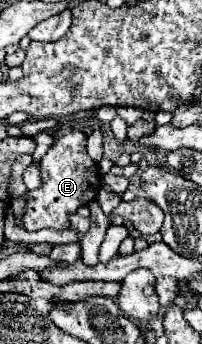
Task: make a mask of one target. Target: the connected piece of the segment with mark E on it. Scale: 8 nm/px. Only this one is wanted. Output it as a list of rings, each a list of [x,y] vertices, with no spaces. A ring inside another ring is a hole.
[[[62,127],[54,131],[54,145],[42,157],[42,187],[36,191],[26,191],[24,201],[26,209],[20,219],[20,225],[26,231],[38,229],[68,229],[68,215],[76,213],[78,207],[88,205],[96,199],[100,191],[100,173],[98,165],[86,153],[86,135],[74,127]]]

